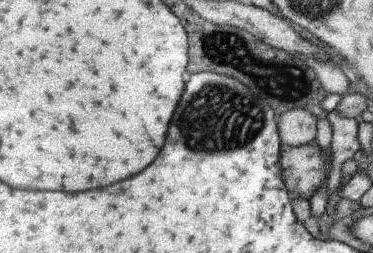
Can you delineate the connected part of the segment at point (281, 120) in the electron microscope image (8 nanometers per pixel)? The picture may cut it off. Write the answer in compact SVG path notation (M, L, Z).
M291 108L276 119L279 140L284 146L299 147L315 140L317 118L312 109Z

